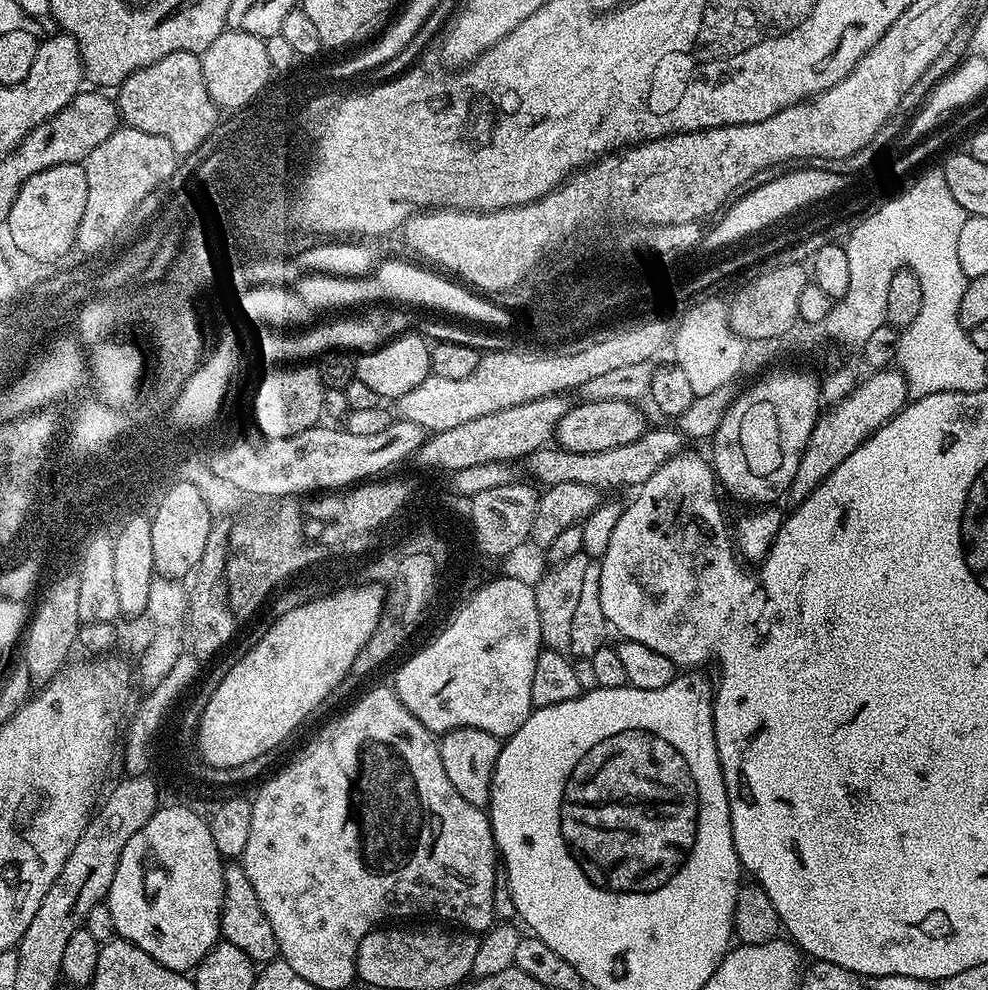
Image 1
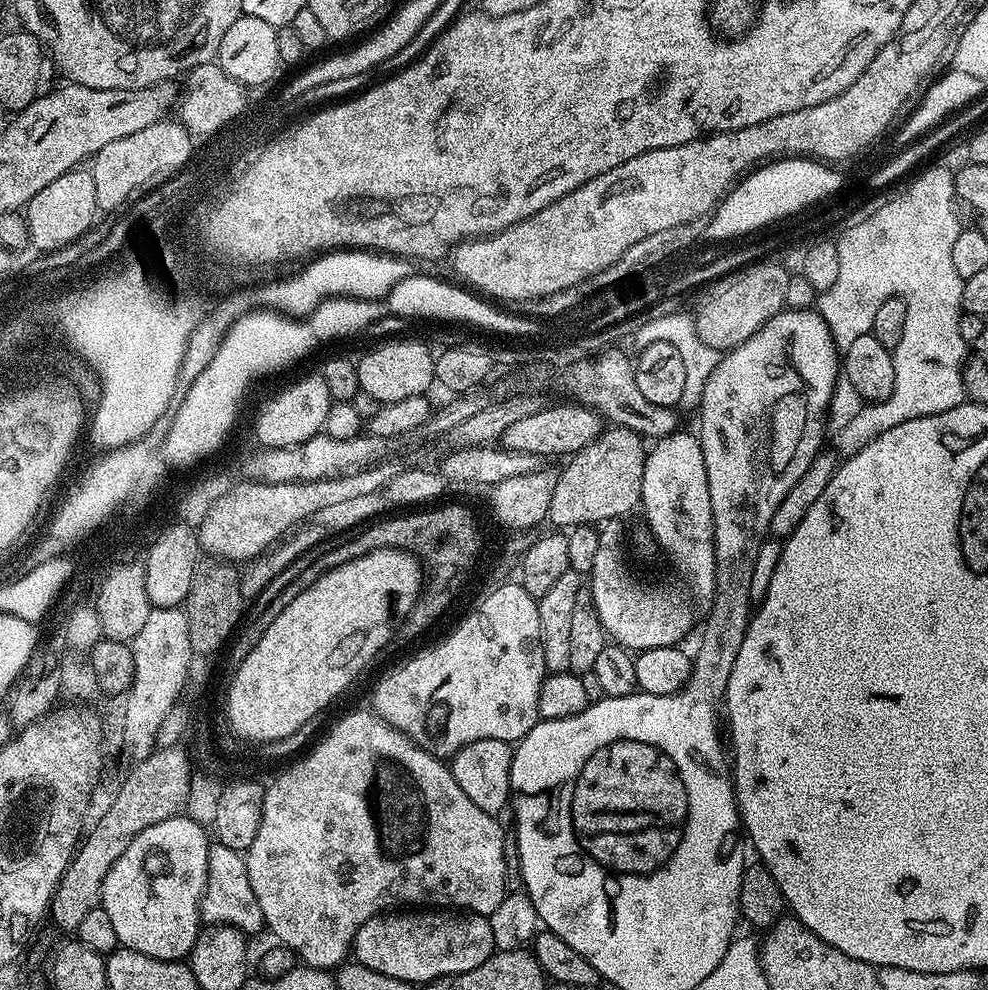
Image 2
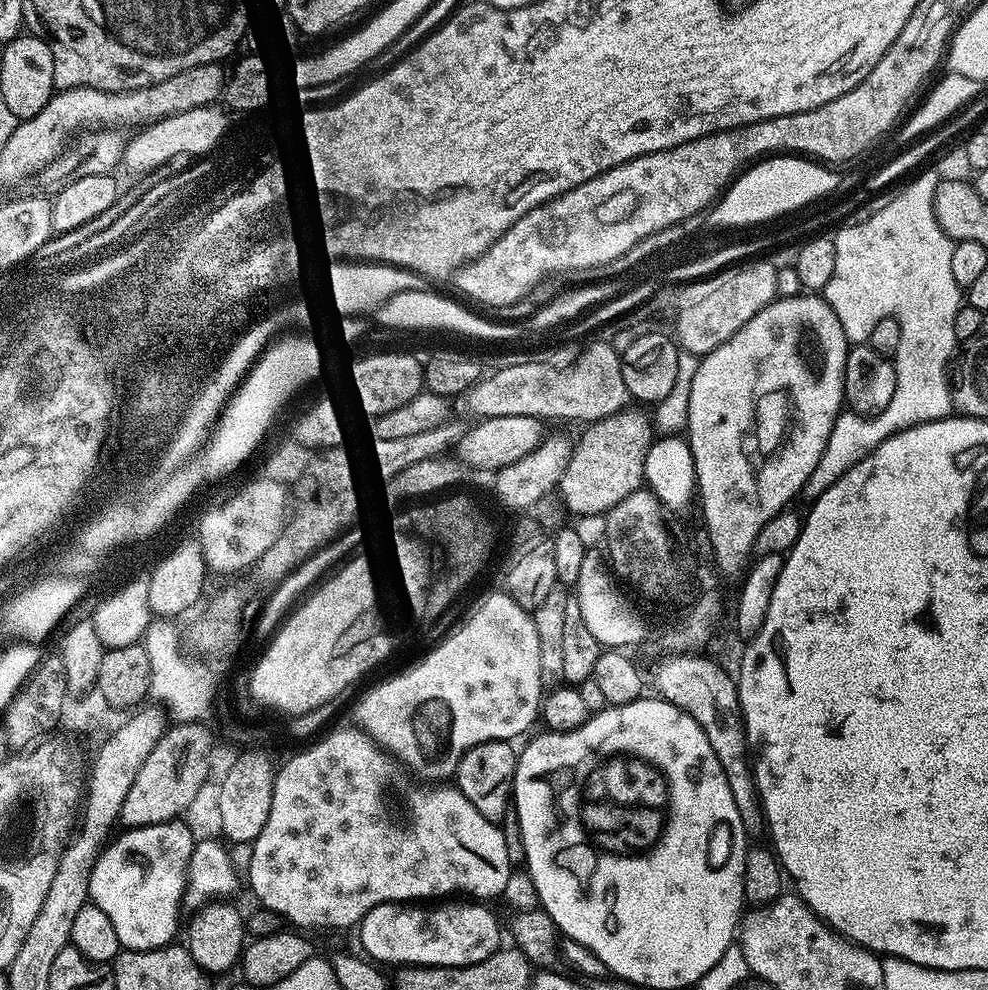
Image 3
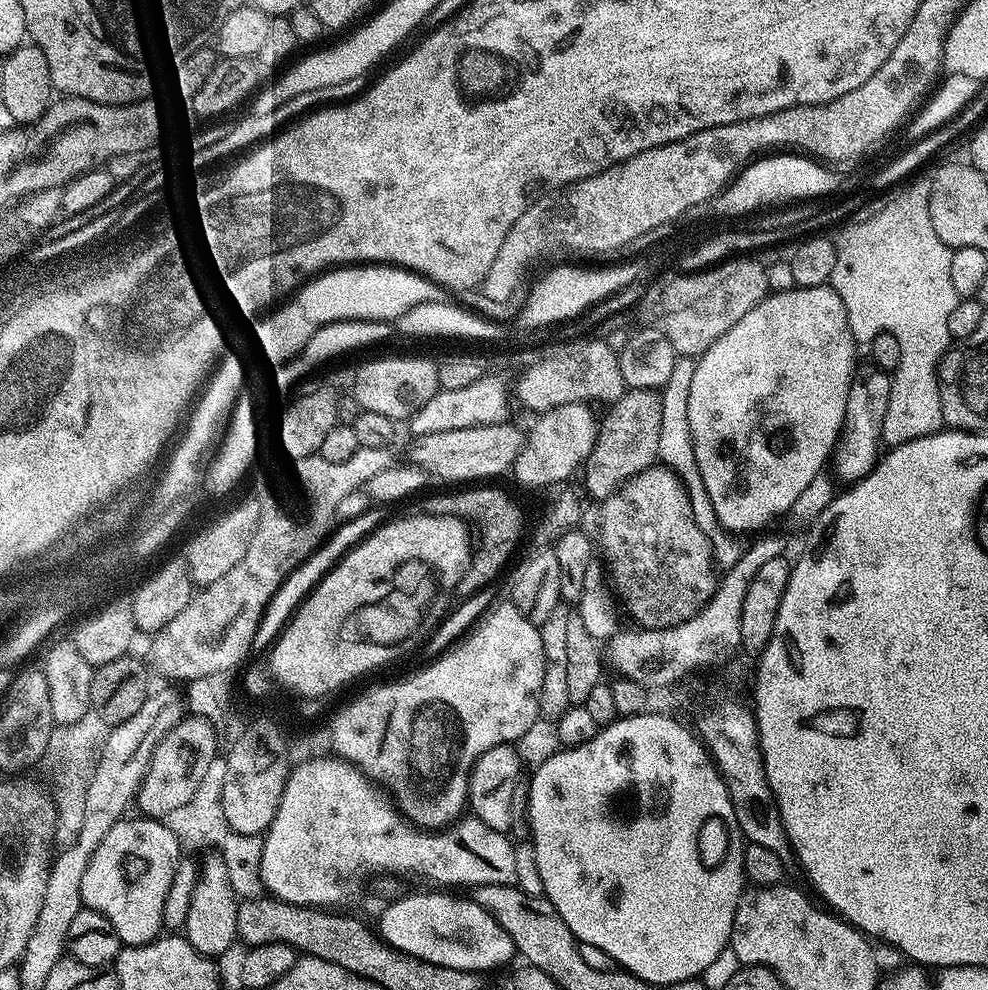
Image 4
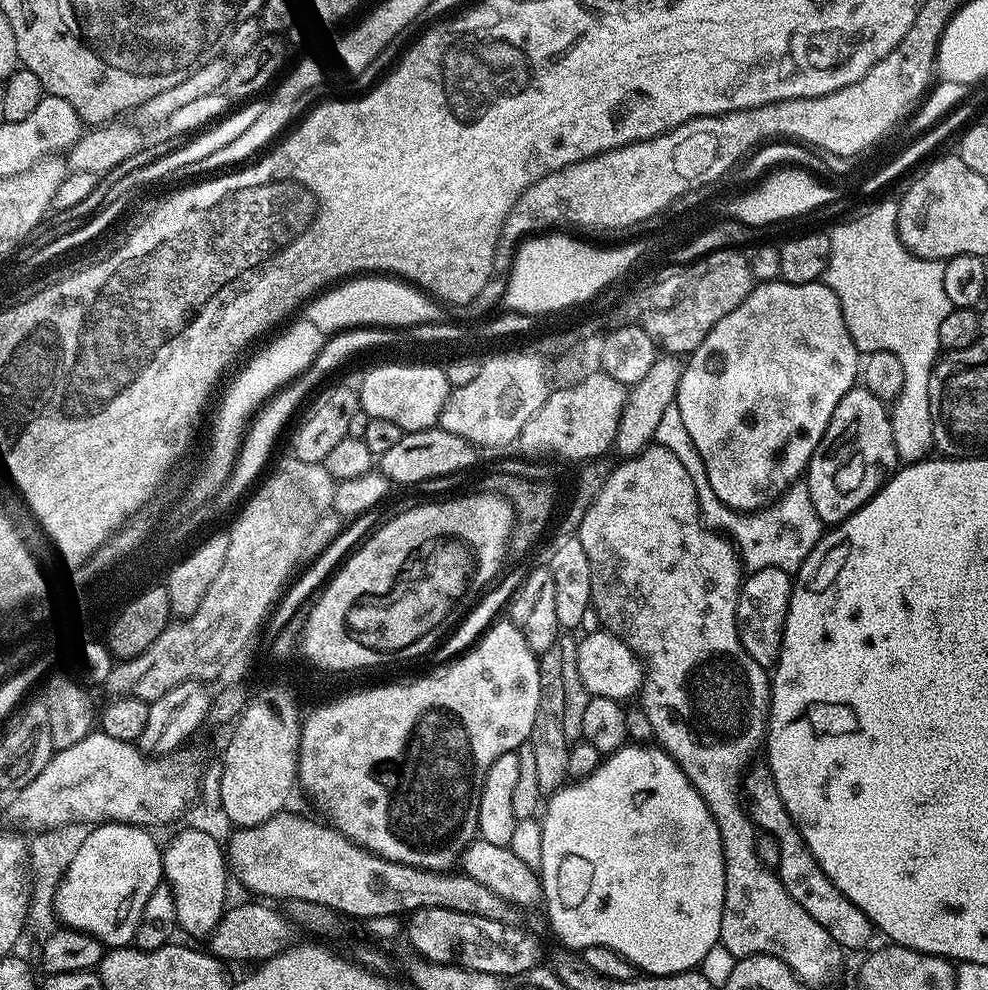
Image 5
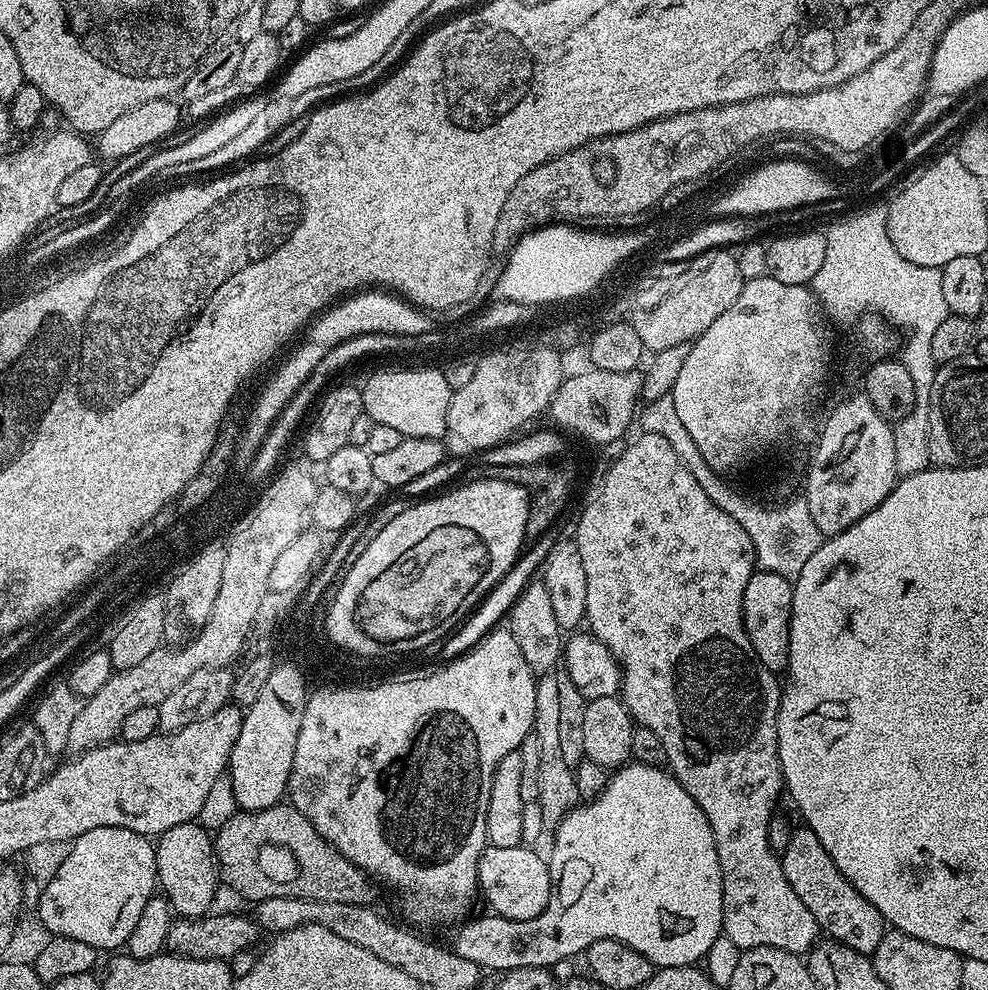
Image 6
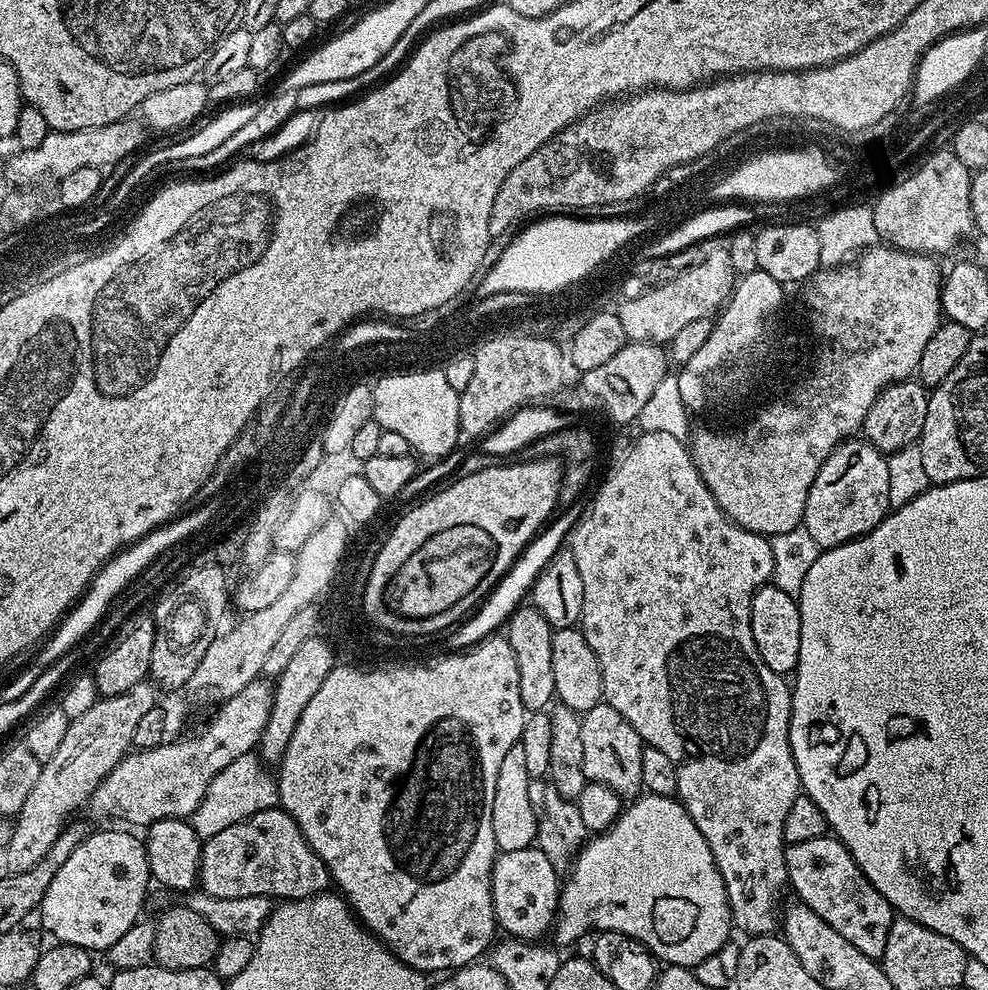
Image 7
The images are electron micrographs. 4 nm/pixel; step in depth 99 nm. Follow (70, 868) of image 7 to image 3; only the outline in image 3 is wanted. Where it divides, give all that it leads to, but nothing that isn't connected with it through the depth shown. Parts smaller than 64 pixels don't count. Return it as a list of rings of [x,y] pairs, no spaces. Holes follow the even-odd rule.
[[[179,819],[164,824],[129,827],[122,832],[124,833],[120,837],[117,835],[96,857],[96,865],[92,868],[88,883],[88,895],[91,903],[96,904],[98,910],[106,914],[106,918],[110,918],[114,931],[118,933],[121,949],[145,952],[165,948],[177,939],[176,927],[180,924],[180,916],[182,917],[180,899],[184,885],[188,883],[188,863],[194,839],[186,824]]]

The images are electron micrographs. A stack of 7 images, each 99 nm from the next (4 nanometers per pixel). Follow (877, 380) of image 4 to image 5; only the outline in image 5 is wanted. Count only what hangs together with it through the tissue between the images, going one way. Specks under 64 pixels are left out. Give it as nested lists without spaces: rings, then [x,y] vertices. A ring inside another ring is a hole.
[[[852,387],[842,402],[834,406],[826,434],[822,434],[822,442],[818,442],[806,469],[810,502],[814,502],[814,510],[818,510],[821,525],[838,525],[854,514],[897,468],[892,418],[885,401],[879,400],[869,388]]]

